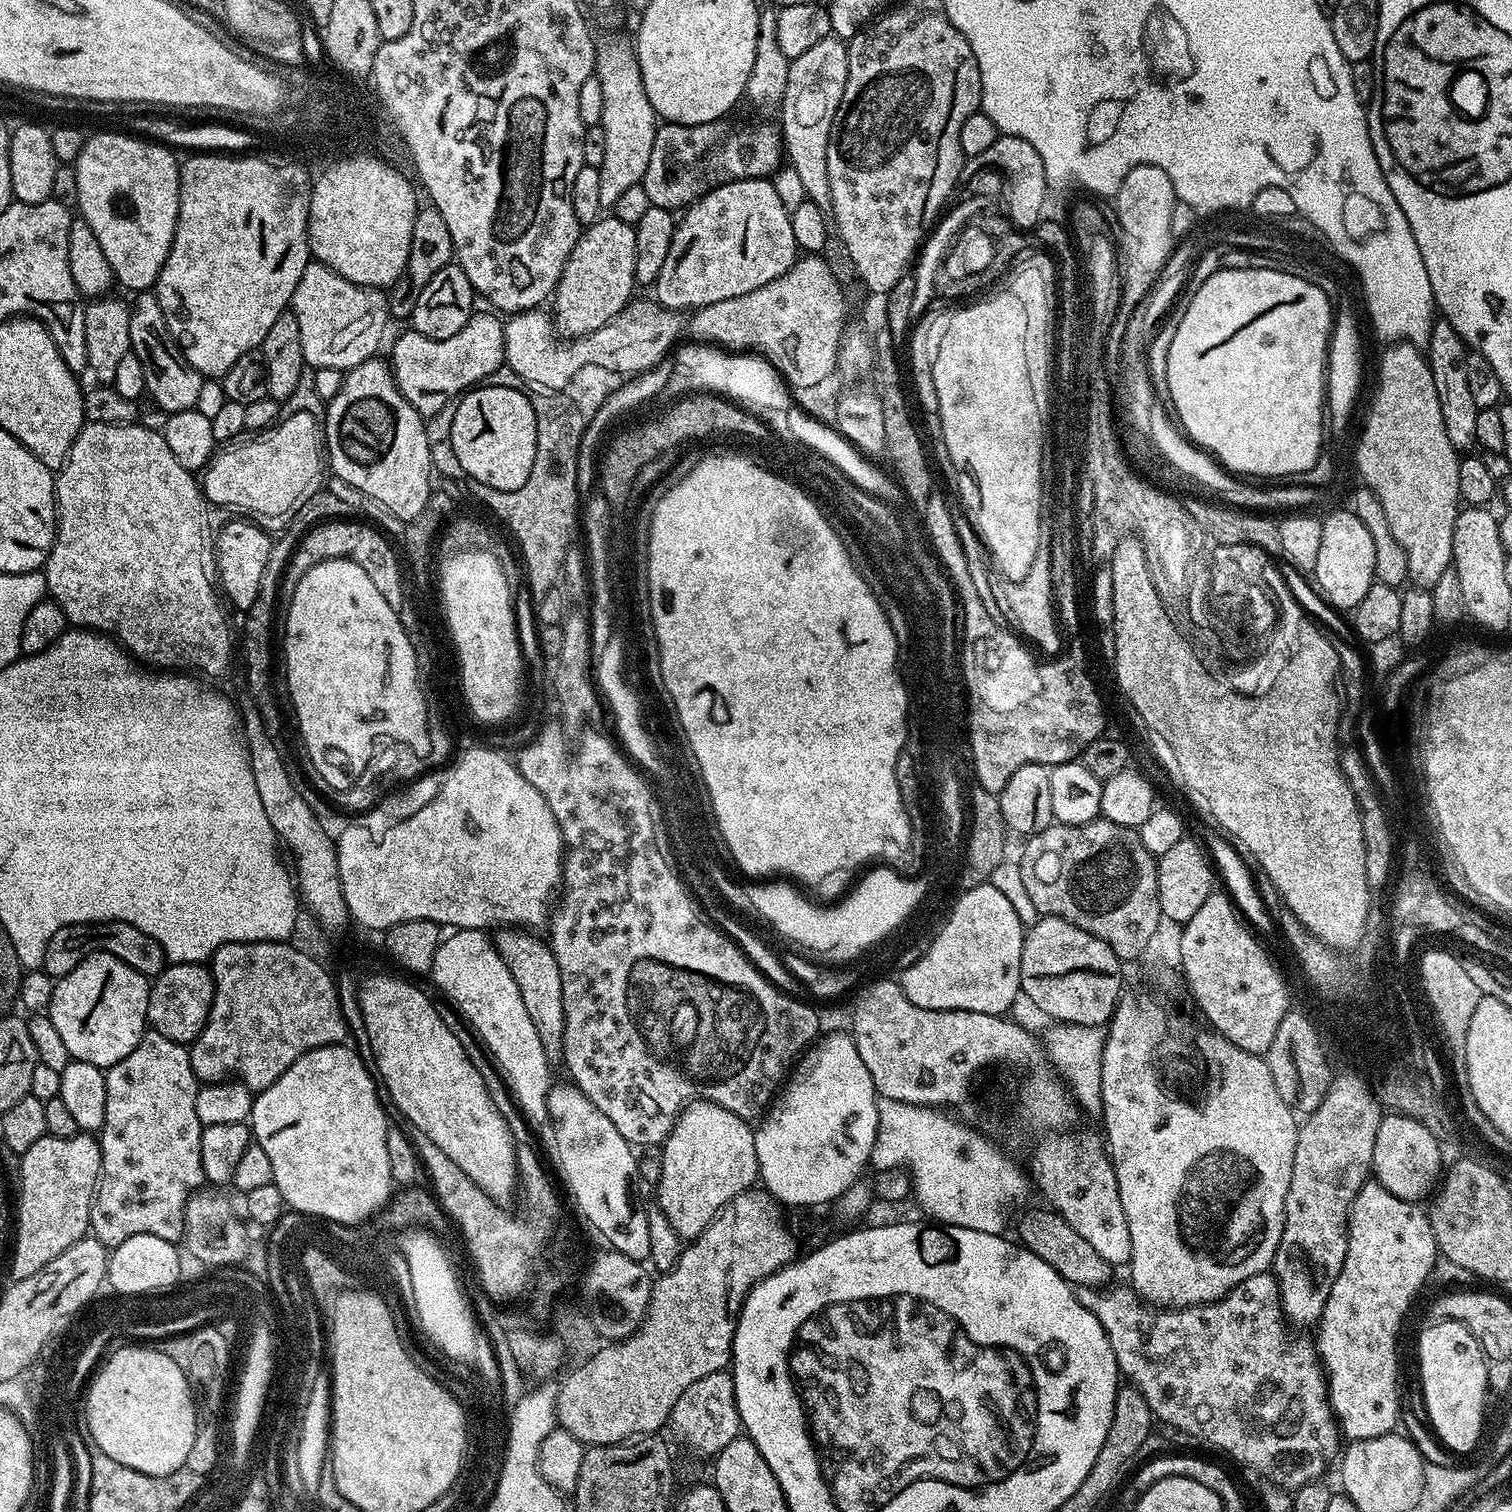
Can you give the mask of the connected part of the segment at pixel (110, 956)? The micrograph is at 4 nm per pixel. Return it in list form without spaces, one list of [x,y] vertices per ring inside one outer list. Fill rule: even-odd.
[[[97,950],[88,955],[70,974],[55,981],[52,1000],[46,1015],[54,1022],[54,1030],[62,1037],[62,1046],[66,1046],[69,1057],[82,1062],[90,1062],[105,1070],[113,1068],[122,1058],[126,1058],[138,1046],[144,1036],[148,1023],[149,977],[130,967],[126,961],[107,950]]]

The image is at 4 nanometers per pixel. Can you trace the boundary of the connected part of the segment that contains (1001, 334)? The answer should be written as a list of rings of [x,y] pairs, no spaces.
[[[1007,290],[1001,291],[1001,296],[992,296],[989,300],[980,300],[977,304],[966,305],[965,308],[956,308],[938,349],[938,358],[933,364],[934,390],[938,394],[938,413],[945,440],[944,452],[956,471],[956,492],[960,495],[960,504],[964,507],[973,530],[988,547],[988,552],[1004,580],[1021,578],[1025,562],[1036,549],[1036,460],[1040,460],[1040,401],[1033,373],[1032,376],[1028,373],[1028,312],[1024,308],[1027,308],[1025,301],[1012,298]]]

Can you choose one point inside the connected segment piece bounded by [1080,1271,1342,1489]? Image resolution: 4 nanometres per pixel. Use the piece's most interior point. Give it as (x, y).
(1229, 1374)

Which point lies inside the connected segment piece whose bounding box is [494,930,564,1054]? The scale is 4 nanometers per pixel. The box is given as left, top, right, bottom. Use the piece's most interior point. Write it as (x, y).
(531, 963)

